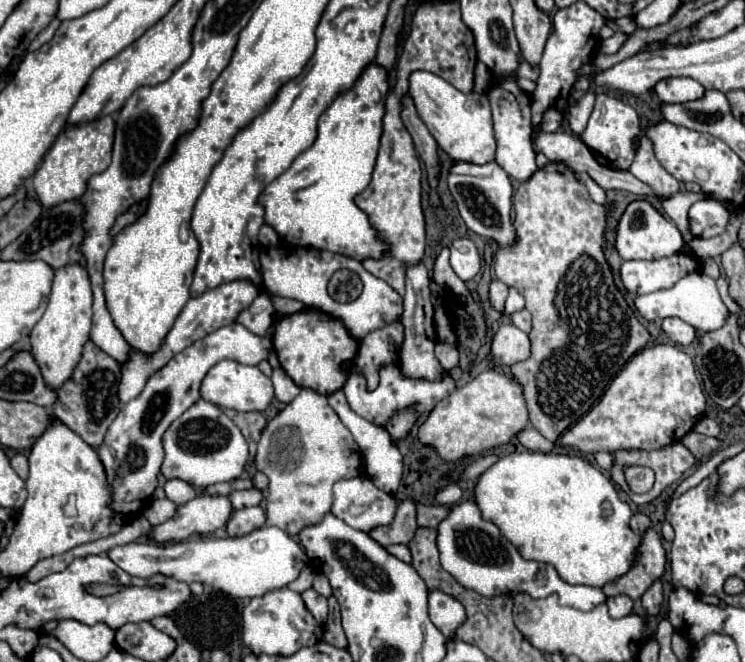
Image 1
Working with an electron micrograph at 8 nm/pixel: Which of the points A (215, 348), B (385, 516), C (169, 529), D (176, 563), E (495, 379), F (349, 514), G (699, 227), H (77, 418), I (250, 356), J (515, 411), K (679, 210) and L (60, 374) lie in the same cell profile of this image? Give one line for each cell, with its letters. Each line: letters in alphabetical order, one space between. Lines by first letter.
A I
B F
C
D
E J
G
H
K
L

